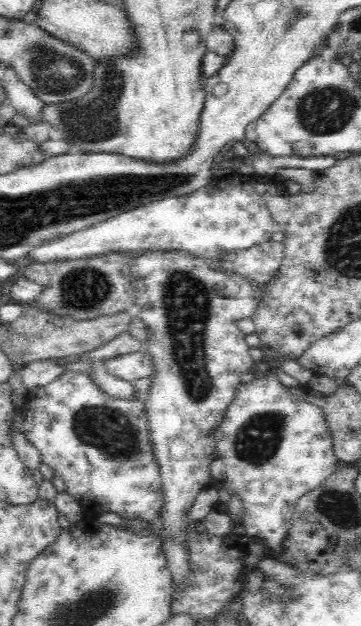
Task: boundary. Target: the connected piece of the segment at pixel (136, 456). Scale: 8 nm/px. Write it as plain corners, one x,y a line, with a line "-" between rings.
68,371
55,382
29,393
23,417
24,435
41,453
43,464
63,480
68,493
87,510
113,511
123,519
137,515
151,520
160,514
163,504
160,466
150,440
146,410
139,397
135,400
111,398
87,373

